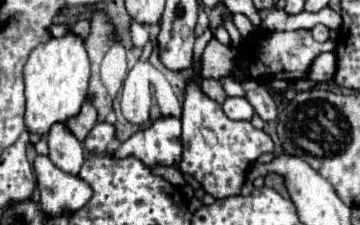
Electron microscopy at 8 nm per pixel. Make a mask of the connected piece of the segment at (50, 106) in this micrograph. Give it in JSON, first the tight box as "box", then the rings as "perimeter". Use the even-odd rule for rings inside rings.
{"box":[24,32,90,134],"perimeter":[[[66,32],[62,38],[50,38],[36,46],[24,66],[26,84],[26,128],[30,132],[48,134],[54,122],[66,122],[66,118],[76,116],[88,92],[90,62],[84,48],[84,40],[74,32]]]}

